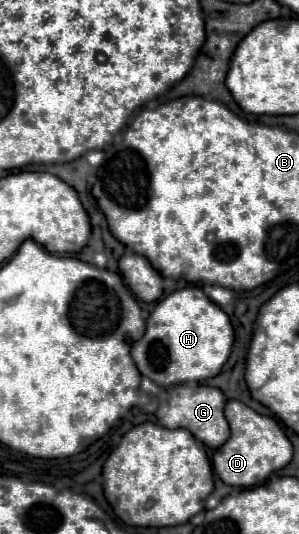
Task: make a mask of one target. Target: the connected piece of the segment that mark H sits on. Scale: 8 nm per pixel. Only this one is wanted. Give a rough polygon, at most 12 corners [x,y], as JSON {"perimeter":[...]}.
{"perimeter":[[200,288],[158,302],[140,342],[144,378],[168,388],[222,372],[228,314]]}

